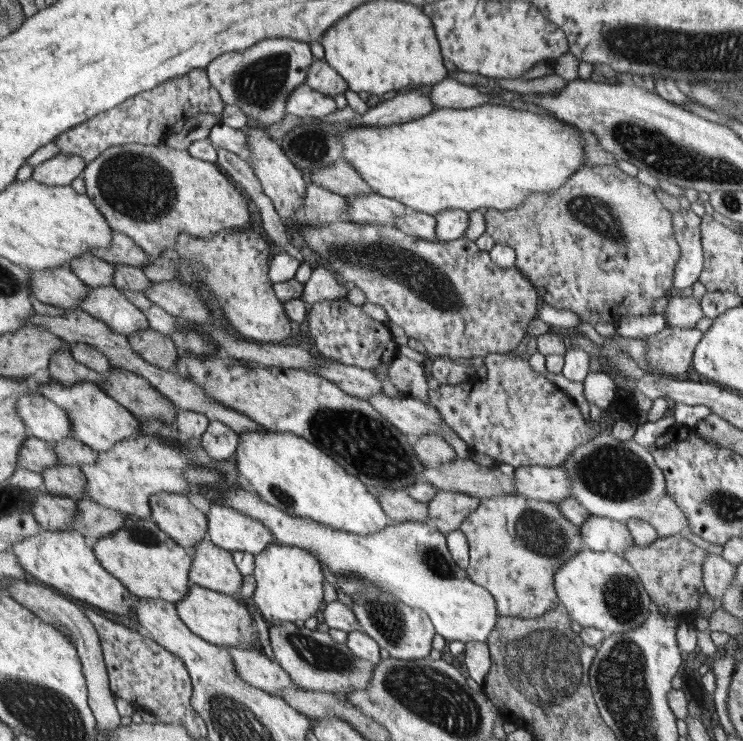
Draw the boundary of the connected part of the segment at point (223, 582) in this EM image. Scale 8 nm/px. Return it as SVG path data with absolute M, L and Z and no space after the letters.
M203 538L195 546L195 554L191 556L193 556L193 564L189 572L191 584L237 598L243 574L235 566L231 552Z

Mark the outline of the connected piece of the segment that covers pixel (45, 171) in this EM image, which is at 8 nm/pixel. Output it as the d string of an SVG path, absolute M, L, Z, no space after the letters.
M57 154L33 168L31 178L45 186L69 186L79 174L83 174L87 162L81 156Z

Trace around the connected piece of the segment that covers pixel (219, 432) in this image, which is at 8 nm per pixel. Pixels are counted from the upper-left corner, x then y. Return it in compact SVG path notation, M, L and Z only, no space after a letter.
M211 424L203 436L199 438L203 450L213 458L213 460L227 460L229 456L235 456L239 448L239 434L227 426L217 426Z

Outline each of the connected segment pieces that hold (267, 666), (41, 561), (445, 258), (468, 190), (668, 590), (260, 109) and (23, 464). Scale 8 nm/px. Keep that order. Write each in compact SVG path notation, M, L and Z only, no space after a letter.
M225 646L235 662L235 672L251 686L269 692L271 696L281 694L285 688L297 688L291 676L279 666L277 660L269 660L259 650L245 650L237 646Z
M73 528L69 530L41 530L39 534L25 538L23 542L17 542L11 552L17 556L17 560L21 562L21 566L29 572L29 576L43 584L43 586L53 586L59 592L87 602L95 608L101 608L105 612L113 612L119 614L123 618L131 618L131 612L135 612L135 606L139 604L141 598L133 596L127 586L123 586L123 582L119 582L119 578L115 578L111 572L107 572L99 558L95 556L93 548L89 546L89 542L85 540L83 534L75 532Z
M339 220L339 222L327 222L327 224L315 224L315 226L299 226L297 234L303 238L303 242L307 242L307 248L313 250L319 256L321 266L325 266L327 270L331 270L333 274L341 274L343 282L347 284L355 284L355 288L359 288L365 294L365 304L375 304L381 306L387 312L387 326L397 324L399 328L403 328L407 338L415 338L425 346L425 354L429 358L485 358L489 354L507 354L515 348L519 348L525 342L525 328L529 324L529 320L533 320L533 316L537 314L537 290L527 282L525 276L519 274L517 268L511 270L501 270L499 266L495 266L489 258L489 254L477 250L475 242L467 240L467 238L459 238L453 242L427 242L427 240L419 240L413 236L407 236L403 232L399 232L397 228L393 228L391 224L371 224L371 222L349 222L349 220Z
M479 106L471 110L435 108L431 114L393 126L341 126L337 136L343 144L343 160L365 180L375 194L393 198L413 212L437 216L441 210L511 210L533 192L559 190L571 174L587 162L583 156L583 132L553 116L541 116L507 106Z
M675 534L671 538L657 538L651 546L643 546L643 548L631 546L623 552L623 558L639 574L639 580L641 580L645 592L649 594L651 602L657 604L659 614L673 616L677 624L681 624L683 620L695 624L699 598L703 594L707 594L705 584L703 584L705 554L707 554L705 550L693 546L683 536Z
M271 38L267 42L251 46L249 50L241 50L239 54L221 54L205 70L223 104L239 108L249 122L267 128L275 122L281 122L281 118L287 114L287 98L295 88L307 82L307 70L311 62L313 58L309 44Z
M27 436L23 442L23 448L19 452L19 468L31 470L31 472L43 472L49 466L59 464L59 456L55 454L55 444Z

